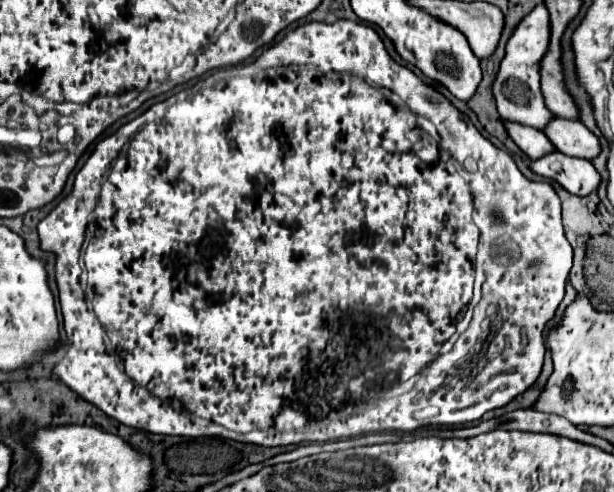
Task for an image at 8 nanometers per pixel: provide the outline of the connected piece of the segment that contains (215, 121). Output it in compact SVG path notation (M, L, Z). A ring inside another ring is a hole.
M336 20L334 24L326 24L326 22L304 24L304 26L288 32L278 44L268 46L254 62L250 62L246 66L232 66L232 68L226 68L226 70L218 70L218 72L210 74L206 80L200 80L196 86L192 86L190 90L186 90L182 94L184 94L182 96L184 100L178 100L172 106L168 106L168 100L164 100L160 104L154 104L152 108L148 108L138 118L134 118L134 120L126 122L124 126L120 126L112 136L106 136L104 140L100 140L89 159L77 173L71 193L63 198L58 206L38 224L40 248L44 252L56 254L54 270L56 270L56 282L58 282L58 292L60 292L58 298L60 298L60 306L62 306L62 314L64 314L64 330L66 330L66 340L68 340L68 352L54 366L54 374L66 386L70 386L70 390L74 390L82 400L94 404L98 410L102 410L110 418L118 420L120 424L126 424L126 426L132 426L132 428L138 428L138 430L144 430L144 432L152 432L152 434L170 434L170 436L183 436L186 438L219 437L238 440L238 442L252 442L252 444L260 444L260 446L290 446L290 444L298 446L311 442L328 442L328 440L352 438L352 436L360 436L360 434L368 434L368 432L384 432L384 430L390 430L390 432L414 432L414 430L424 428L424 426L442 426L442 424L444 426L456 426L456 424L474 422L474 420L480 420L488 410L506 406L508 402L512 402L518 394L526 392L536 382L536 378L540 376L542 364L544 364L544 354L546 354L544 330L546 330L548 322L554 318L556 308L560 306L560 302L564 298L566 278L568 278L568 272L572 268L572 246L568 244L568 240L564 236L564 228L562 228L560 198L554 192L550 182L532 182L524 174L520 174L520 170L516 168L516 164L514 164L514 160L512 160L512 156L508 152L496 148L490 140L486 140L474 128L474 124L464 114L460 114L440 92L426 86L408 68L396 64L388 56L388 52L384 50L380 36L370 26L360 24L360 22L352 22L352 20ZM418 116L424 116L426 120L430 120L436 126L436 132L438 132L440 138L434 138L430 132L422 130L422 126L418 124ZM92 210L94 210L94 220L88 222L88 216L90 216ZM84 228L86 230L92 228L92 232L88 230L90 240L88 240L88 248L86 248L88 288L92 290L92 292L88 292L90 294L90 298L88 298L90 306L88 306L88 300L86 300L86 296L82 292L79 280L83 271L82 266L80 266L80 254L86 234ZM488 304L496 304L498 312L494 314L496 318L486 326L484 324L484 318L486 318L484 314L486 314ZM478 340L480 340L482 350L472 350ZM340 374L344 374L344 384L338 378Z

